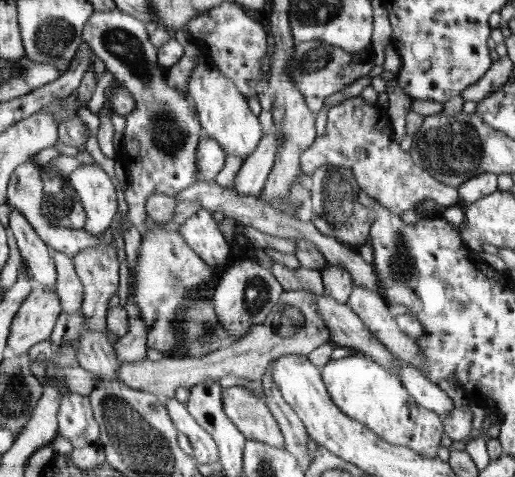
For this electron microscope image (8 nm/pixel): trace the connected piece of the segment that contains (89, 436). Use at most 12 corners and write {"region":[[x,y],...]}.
{"region":[[67,393],[58,435],[75,449],[99,445],[90,396]]}

